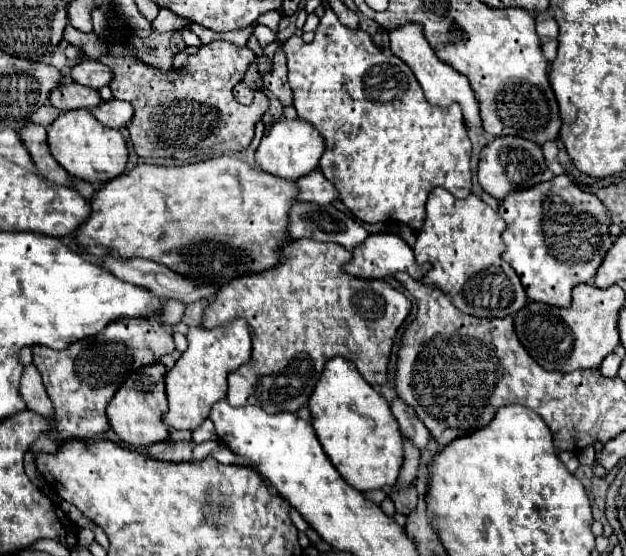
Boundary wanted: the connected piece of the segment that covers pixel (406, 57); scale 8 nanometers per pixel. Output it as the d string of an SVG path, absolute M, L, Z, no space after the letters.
M406 23L406 25L398 27L396 31L390 31L390 49L396 57L400 57L412 69L412 73L416 75L416 79L418 79L418 83L420 83L420 87L422 87L422 91L424 91L424 95L430 103L434 103L434 105L436 103L440 103L440 105L458 103L464 111L464 119L466 119L468 129L474 129L474 127L482 125L482 121L480 121L480 103L478 103L468 79L462 73L458 73L456 69L452 69L450 65L442 63L434 55L432 47L428 45L428 41L422 35L422 25Z

